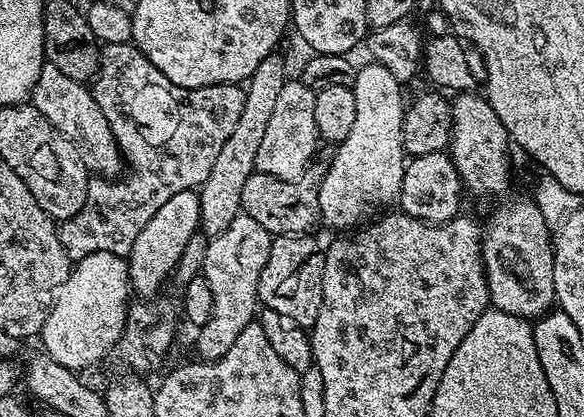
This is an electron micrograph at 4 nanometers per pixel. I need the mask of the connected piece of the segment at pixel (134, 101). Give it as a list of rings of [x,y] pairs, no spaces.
[[[129,43],[104,45],[100,50],[100,69],[94,78],[94,96],[102,115],[106,115],[106,123],[110,123],[112,138],[126,158],[126,165],[132,170],[119,179],[93,176],[88,183],[86,203],[82,203],[82,211],[69,221],[59,222],[58,232],[62,247],[69,258],[79,259],[92,252],[112,252],[123,258],[134,247],[134,239],[138,239],[142,227],[150,223],[151,217],[158,212],[162,203],[167,203],[178,191],[196,189],[204,184],[206,175],[214,167],[214,159],[218,159],[218,151],[222,151],[222,143],[230,139],[230,131],[238,124],[238,115],[242,115],[244,106],[244,89],[239,84],[207,85],[197,89],[178,87],[146,59],[142,50]]]

